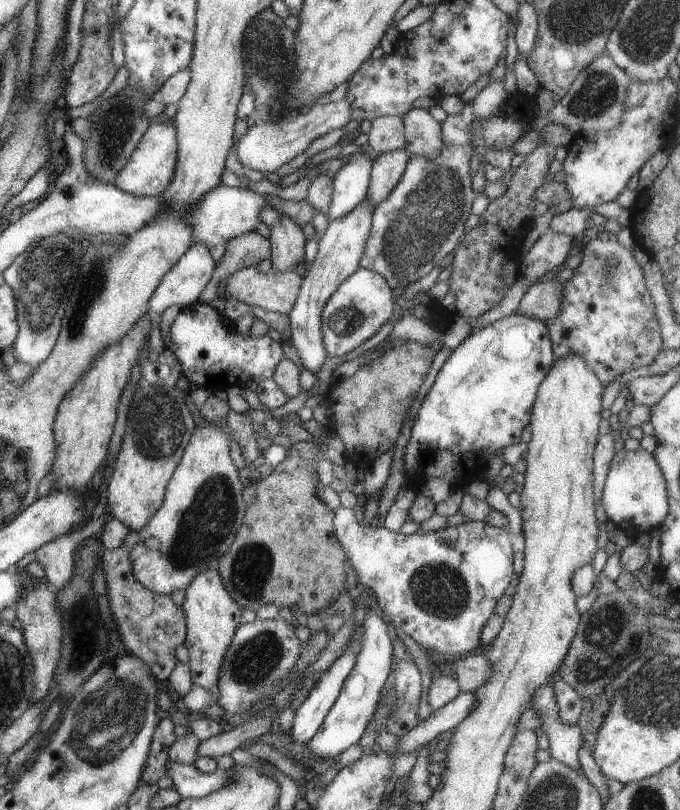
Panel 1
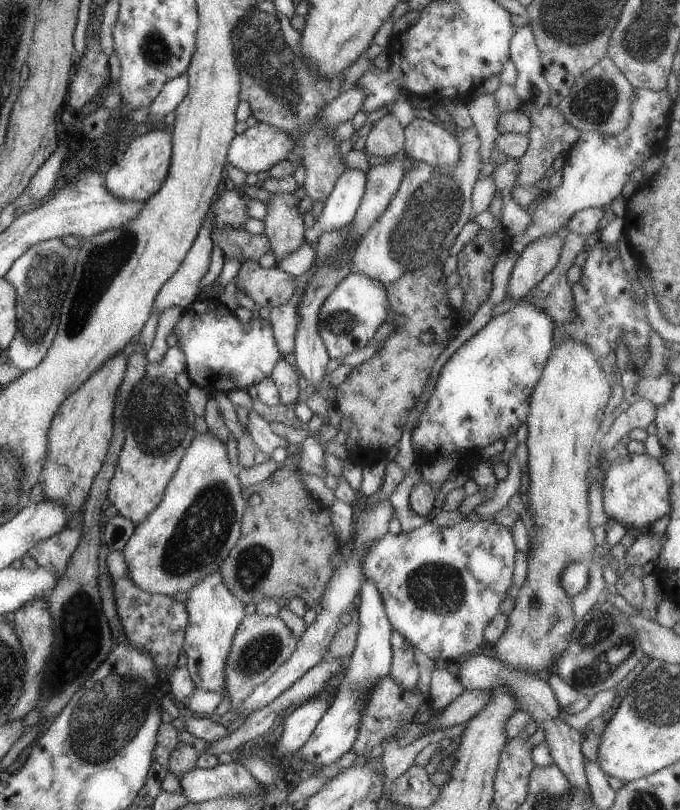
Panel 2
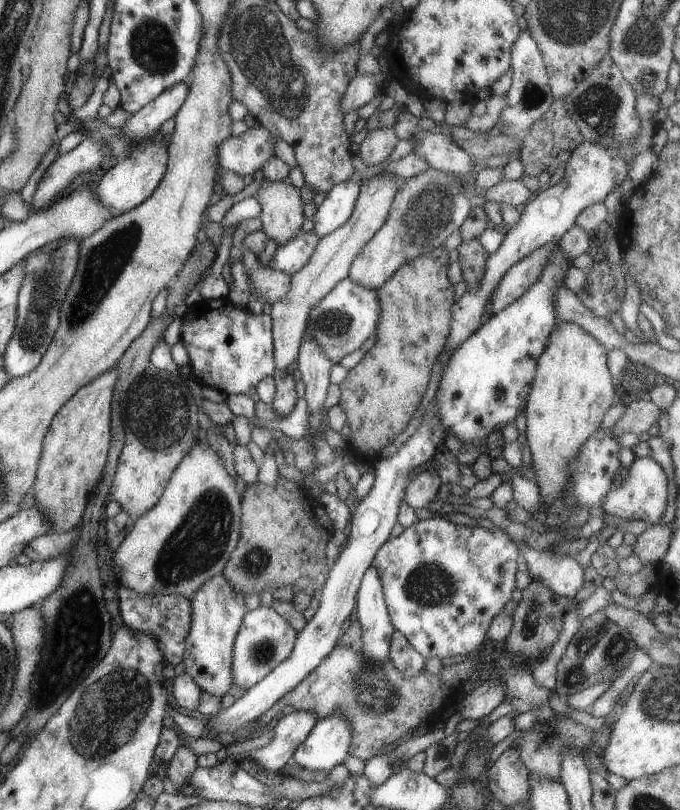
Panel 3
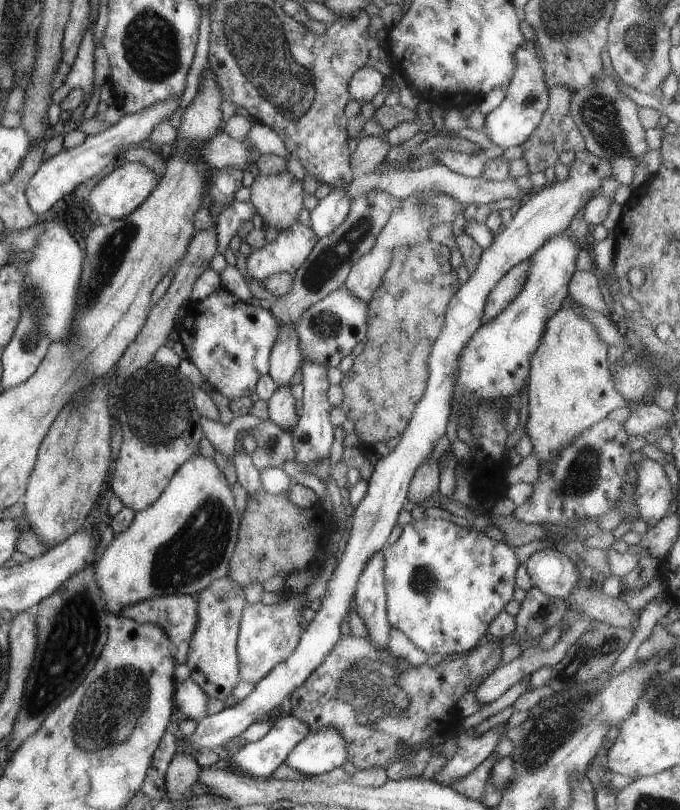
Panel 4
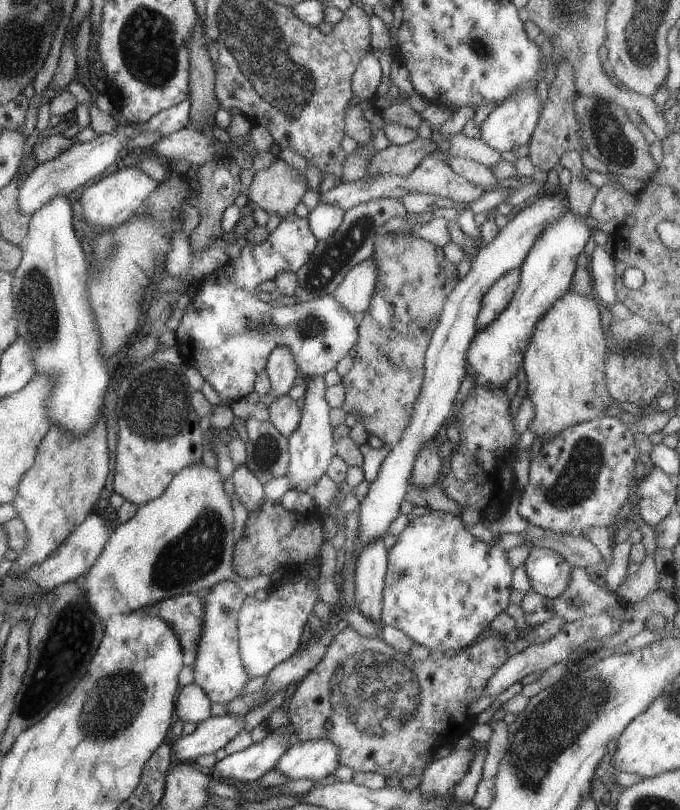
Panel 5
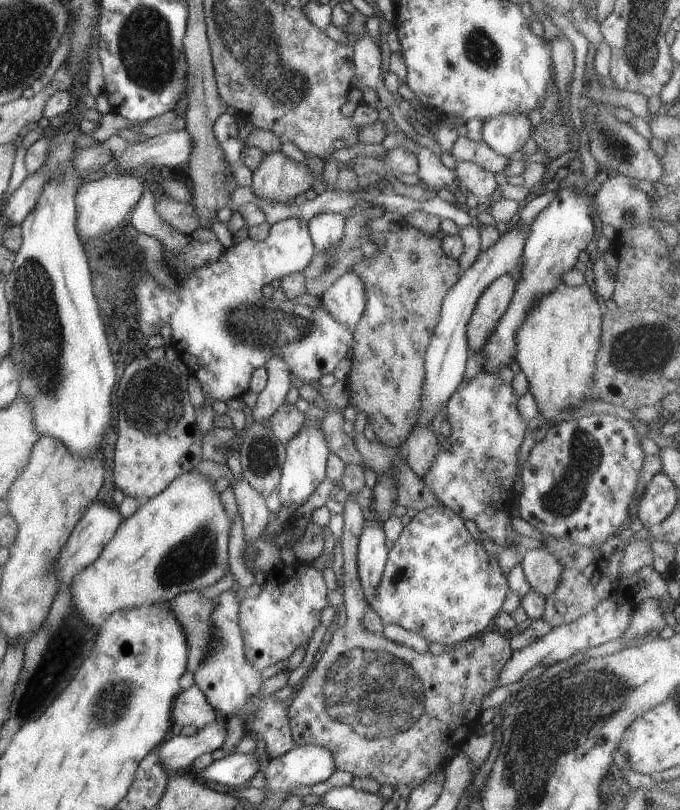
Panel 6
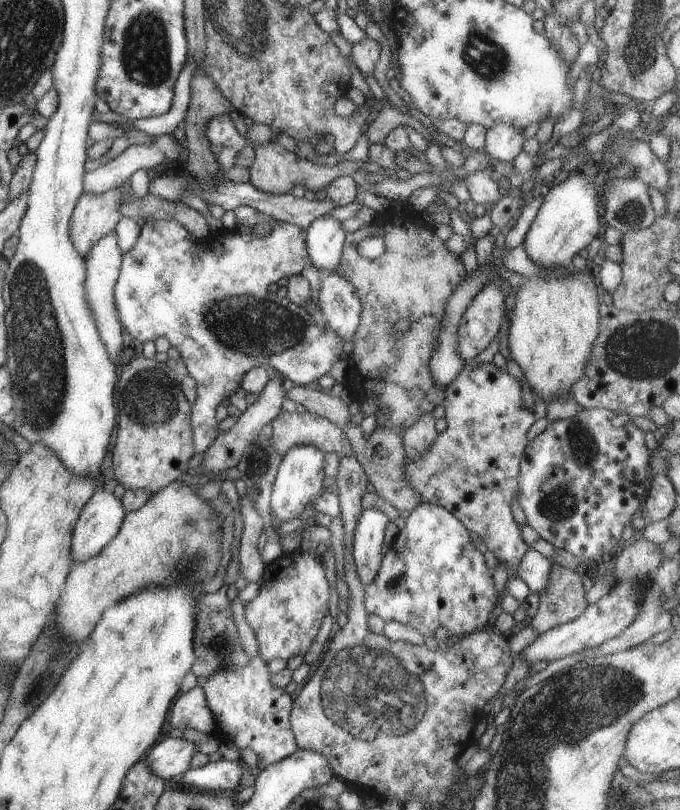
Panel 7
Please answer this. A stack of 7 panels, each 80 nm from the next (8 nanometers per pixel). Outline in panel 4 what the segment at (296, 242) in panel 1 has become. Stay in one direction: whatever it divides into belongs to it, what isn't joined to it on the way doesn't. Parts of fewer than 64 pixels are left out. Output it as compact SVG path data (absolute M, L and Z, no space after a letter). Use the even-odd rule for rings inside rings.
M287 170L279 174L257 175L250 186L250 204L255 208L262 220L268 226L275 226L278 230L289 226L293 220L298 220L299 210L302 208L302 181L293 178Z

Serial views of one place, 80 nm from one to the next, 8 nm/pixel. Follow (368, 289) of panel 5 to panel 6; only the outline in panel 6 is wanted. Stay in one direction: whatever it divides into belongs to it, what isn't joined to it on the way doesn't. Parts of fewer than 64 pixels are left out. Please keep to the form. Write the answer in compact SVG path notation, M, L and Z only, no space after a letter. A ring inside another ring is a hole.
M345 272L323 290L320 300L333 320L352 331L365 309L363 282L355 272Z

